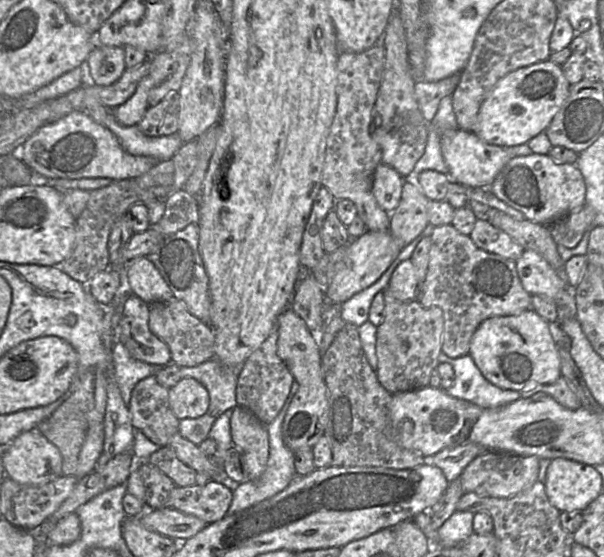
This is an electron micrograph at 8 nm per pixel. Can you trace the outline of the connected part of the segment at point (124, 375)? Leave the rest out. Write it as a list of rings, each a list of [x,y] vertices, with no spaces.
[[[120,342],[112,348],[113,379],[116,382],[124,403],[128,406],[135,385],[148,376],[155,376],[163,366],[151,365],[134,359]]]

